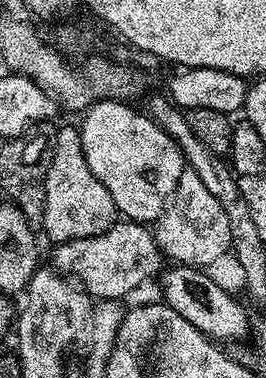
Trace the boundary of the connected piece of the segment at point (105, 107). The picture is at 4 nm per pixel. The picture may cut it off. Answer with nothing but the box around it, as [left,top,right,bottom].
[78,100,186,222]

